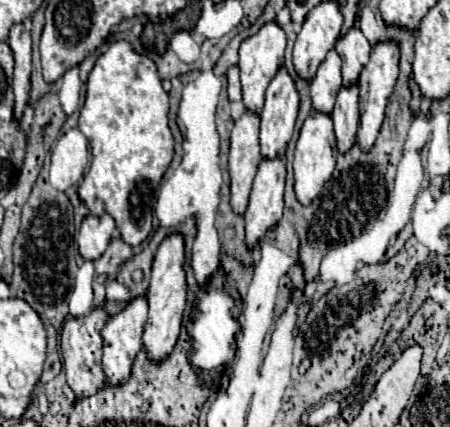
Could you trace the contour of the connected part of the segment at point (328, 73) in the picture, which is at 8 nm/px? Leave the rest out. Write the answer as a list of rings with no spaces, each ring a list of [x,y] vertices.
[[[330,51],[326,61],[320,65],[316,77],[310,83],[310,97],[312,97],[312,109],[324,115],[330,115],[334,109],[336,93],[342,87],[342,75],[340,75],[340,57],[336,51]]]

